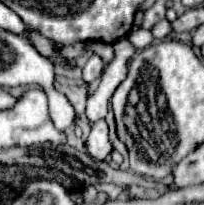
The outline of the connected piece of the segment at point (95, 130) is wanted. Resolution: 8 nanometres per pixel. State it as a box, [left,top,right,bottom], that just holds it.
[85,119,111,161]

